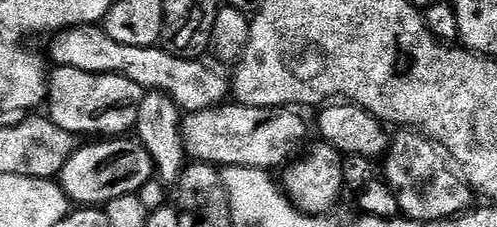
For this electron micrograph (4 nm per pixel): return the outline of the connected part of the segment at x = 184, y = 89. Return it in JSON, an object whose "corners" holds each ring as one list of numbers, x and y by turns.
{"corners":[[101,25,70,27,67,31,56,32,52,39,48,58,53,58,57,67,83,69,96,75,122,75,135,81,135,85,144,87,146,92,163,92,185,113,222,106,231,95,230,80,224,79,219,72,212,71,207,64,201,63,205,61,182,59,160,46,119,45,119,41,111,41,111,37,107,37,105,28]]}

